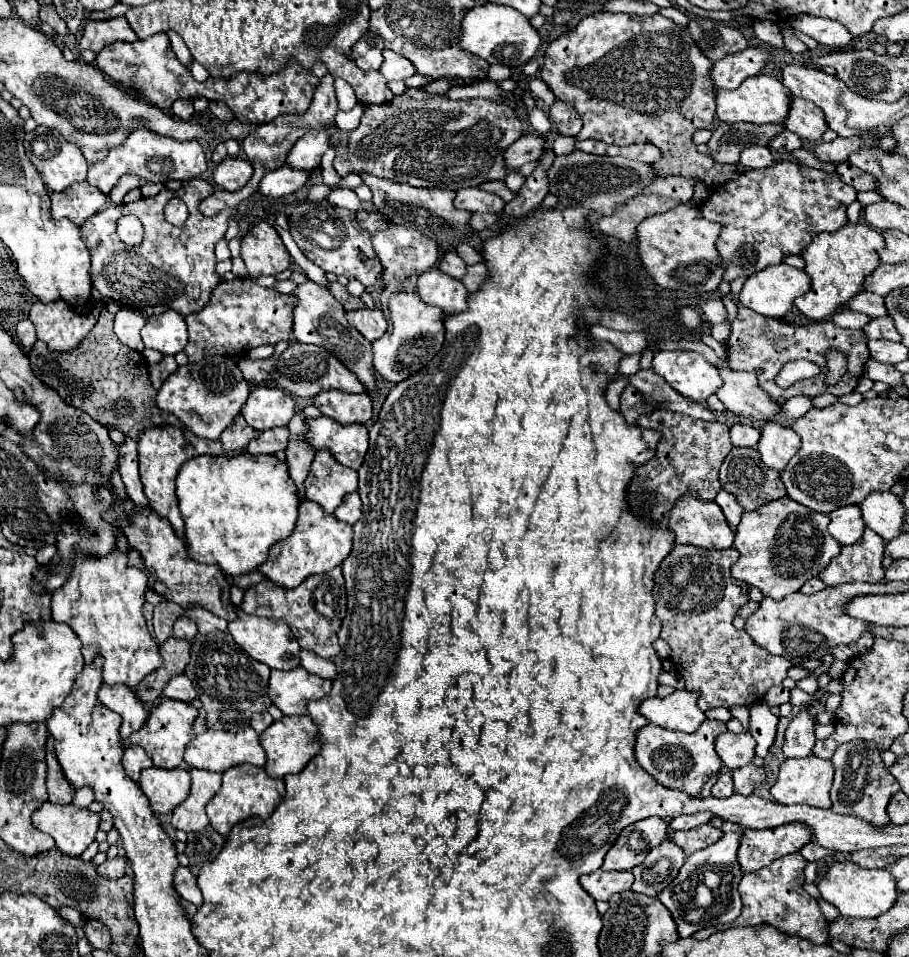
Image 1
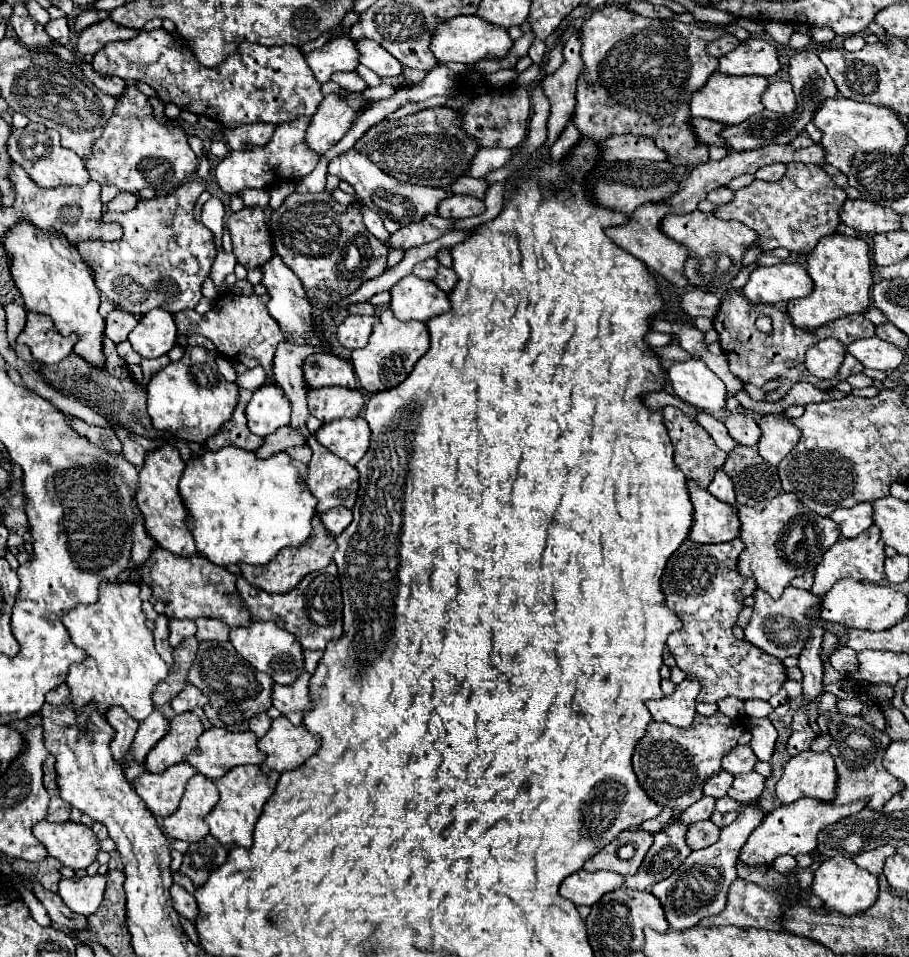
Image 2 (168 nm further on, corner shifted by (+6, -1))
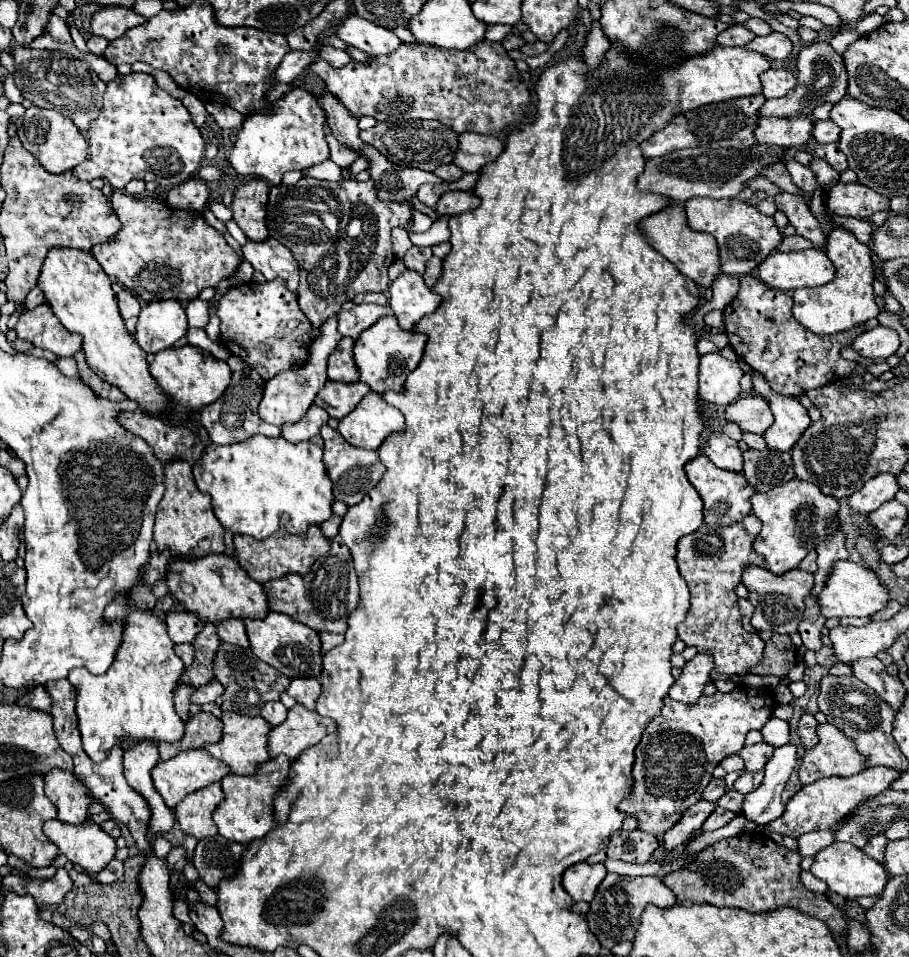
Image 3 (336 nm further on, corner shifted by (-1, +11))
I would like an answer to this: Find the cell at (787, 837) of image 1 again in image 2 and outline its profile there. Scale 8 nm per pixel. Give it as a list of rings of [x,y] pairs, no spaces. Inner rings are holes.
[[[801,798],[795,800],[793,804],[783,804],[777,810],[773,810],[771,814],[767,814],[767,818],[763,820],[763,824],[759,828],[755,828],[747,840],[747,844],[741,848],[739,860],[743,860],[745,864],[751,866],[771,866],[773,860],[777,856],[783,854],[811,854],[817,848],[817,834],[829,826],[835,824],[841,818],[847,818],[851,814],[857,814],[859,810],[863,810],[867,806],[867,800],[855,800],[849,804],[835,804],[831,802],[821,802],[821,800],[813,800],[813,798]]]

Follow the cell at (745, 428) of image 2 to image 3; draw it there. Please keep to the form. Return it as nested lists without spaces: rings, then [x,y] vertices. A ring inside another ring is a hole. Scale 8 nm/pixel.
[[[758,394],[740,396],[736,402],[726,406],[724,416],[728,422],[736,422],[744,432],[754,432],[754,434],[764,434],[774,420],[768,402]]]

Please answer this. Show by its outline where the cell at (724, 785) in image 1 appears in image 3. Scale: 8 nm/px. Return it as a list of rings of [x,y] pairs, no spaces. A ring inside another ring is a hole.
[[[734,754],[734,756],[724,758],[724,760],[716,766],[714,772],[712,772],[712,776],[714,776],[714,778],[724,778],[726,774],[730,774],[730,772],[740,772],[740,770],[744,770],[744,762],[740,760],[738,754]]]

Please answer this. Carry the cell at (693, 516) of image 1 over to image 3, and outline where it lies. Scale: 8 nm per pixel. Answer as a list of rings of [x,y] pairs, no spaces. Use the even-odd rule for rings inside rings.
[[[704,454],[690,460],[684,470],[686,470],[688,480],[698,490],[698,494],[704,502],[704,522],[706,524],[732,526],[750,514],[750,498],[754,492],[752,492],[752,488],[748,488],[748,482],[744,480],[742,474],[730,474],[730,472],[716,468]]]

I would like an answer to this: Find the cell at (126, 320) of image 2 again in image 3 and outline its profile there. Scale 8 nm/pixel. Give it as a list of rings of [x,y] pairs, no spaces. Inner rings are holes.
[[[122,290],[116,298],[118,298],[118,310],[120,310],[122,320],[128,320],[140,314],[140,302],[128,290]]]

